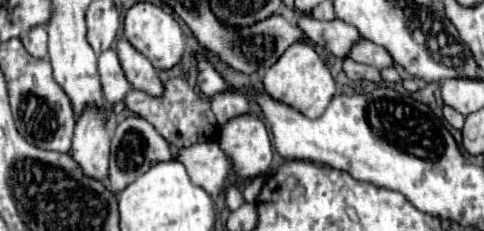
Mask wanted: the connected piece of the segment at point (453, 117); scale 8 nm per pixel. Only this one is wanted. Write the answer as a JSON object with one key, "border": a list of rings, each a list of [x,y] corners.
{"border":[[[447,104],[443,106],[443,116],[445,116],[445,120],[453,126],[453,128],[457,128],[457,130],[461,130],[463,128],[463,122],[465,122],[465,116],[463,114],[459,114],[457,110],[453,110],[453,108],[449,108]]]}

